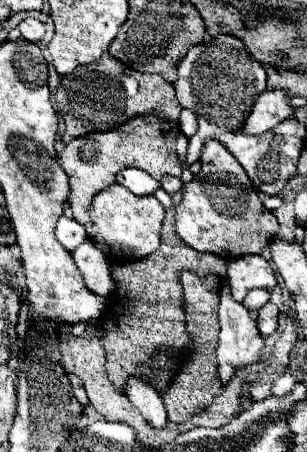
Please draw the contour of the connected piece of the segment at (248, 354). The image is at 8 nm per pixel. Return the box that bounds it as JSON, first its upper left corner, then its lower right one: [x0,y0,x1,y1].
[218,286,264,384]

